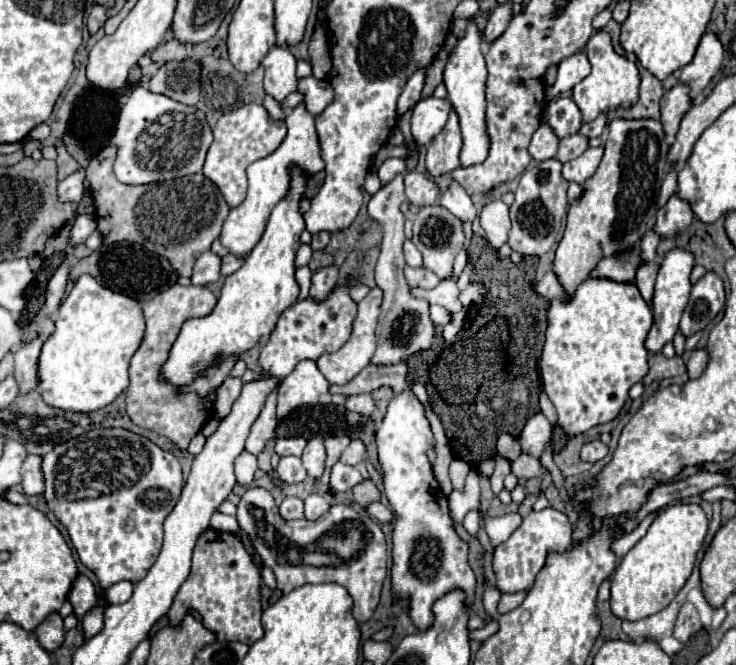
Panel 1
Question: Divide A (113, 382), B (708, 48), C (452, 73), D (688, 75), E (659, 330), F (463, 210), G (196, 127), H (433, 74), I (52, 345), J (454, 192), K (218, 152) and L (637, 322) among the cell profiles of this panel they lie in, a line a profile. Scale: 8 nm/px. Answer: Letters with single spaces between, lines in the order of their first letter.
A I
B D
C
E
F J
G
H
K
L

